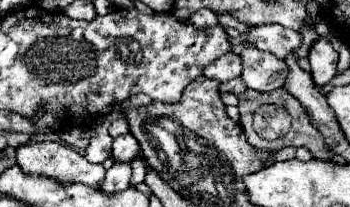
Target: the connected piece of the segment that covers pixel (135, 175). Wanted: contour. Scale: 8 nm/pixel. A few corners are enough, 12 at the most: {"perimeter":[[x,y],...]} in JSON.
{"perimeter":[[132,161],[132,185],[146,177],[146,161]]}

